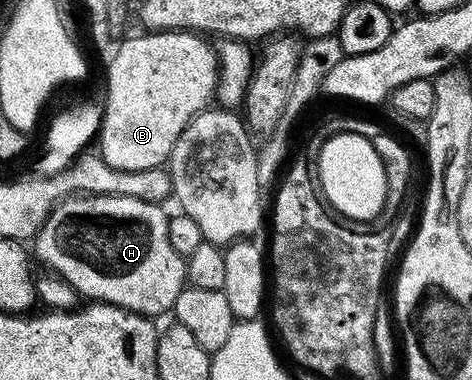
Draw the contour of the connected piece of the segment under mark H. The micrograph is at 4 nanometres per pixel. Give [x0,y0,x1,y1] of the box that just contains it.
[31,195,187,319]

